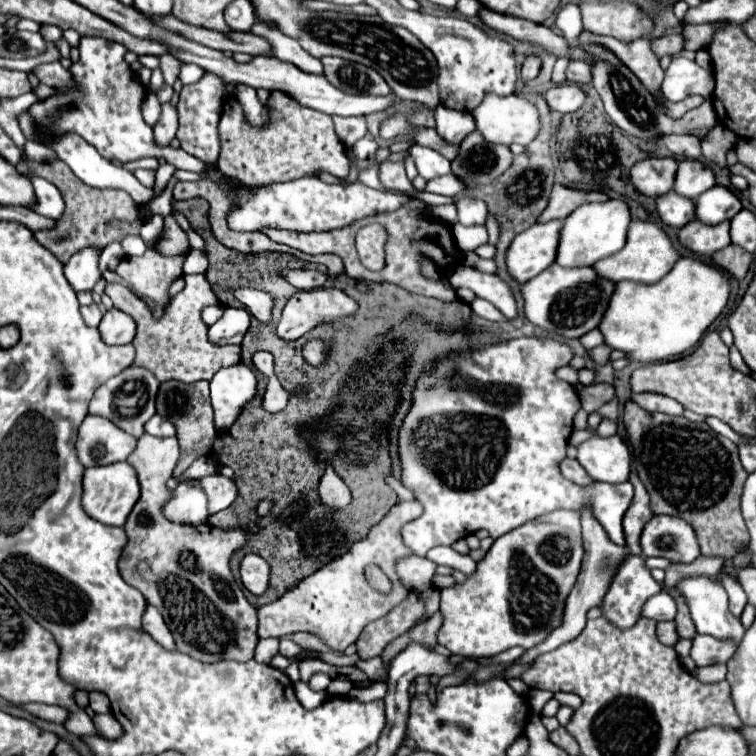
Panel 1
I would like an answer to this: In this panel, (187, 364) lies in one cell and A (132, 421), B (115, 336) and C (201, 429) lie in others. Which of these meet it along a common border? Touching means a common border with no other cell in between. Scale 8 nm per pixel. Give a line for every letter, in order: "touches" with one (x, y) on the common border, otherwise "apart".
A: touches (150, 370)
B: touches (132, 320)
C: touches (184, 381)

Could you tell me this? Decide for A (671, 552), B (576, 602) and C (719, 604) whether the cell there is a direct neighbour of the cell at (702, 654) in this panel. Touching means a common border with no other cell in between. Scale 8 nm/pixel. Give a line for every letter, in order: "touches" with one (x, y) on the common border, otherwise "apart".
A: apart
B: apart
C: touches (718, 638)

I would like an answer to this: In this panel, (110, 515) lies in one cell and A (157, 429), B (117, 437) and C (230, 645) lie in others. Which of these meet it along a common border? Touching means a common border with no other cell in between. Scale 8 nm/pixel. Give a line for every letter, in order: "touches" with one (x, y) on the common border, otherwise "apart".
A: apart
B: touches (105, 465)
C: touches (139, 487)

